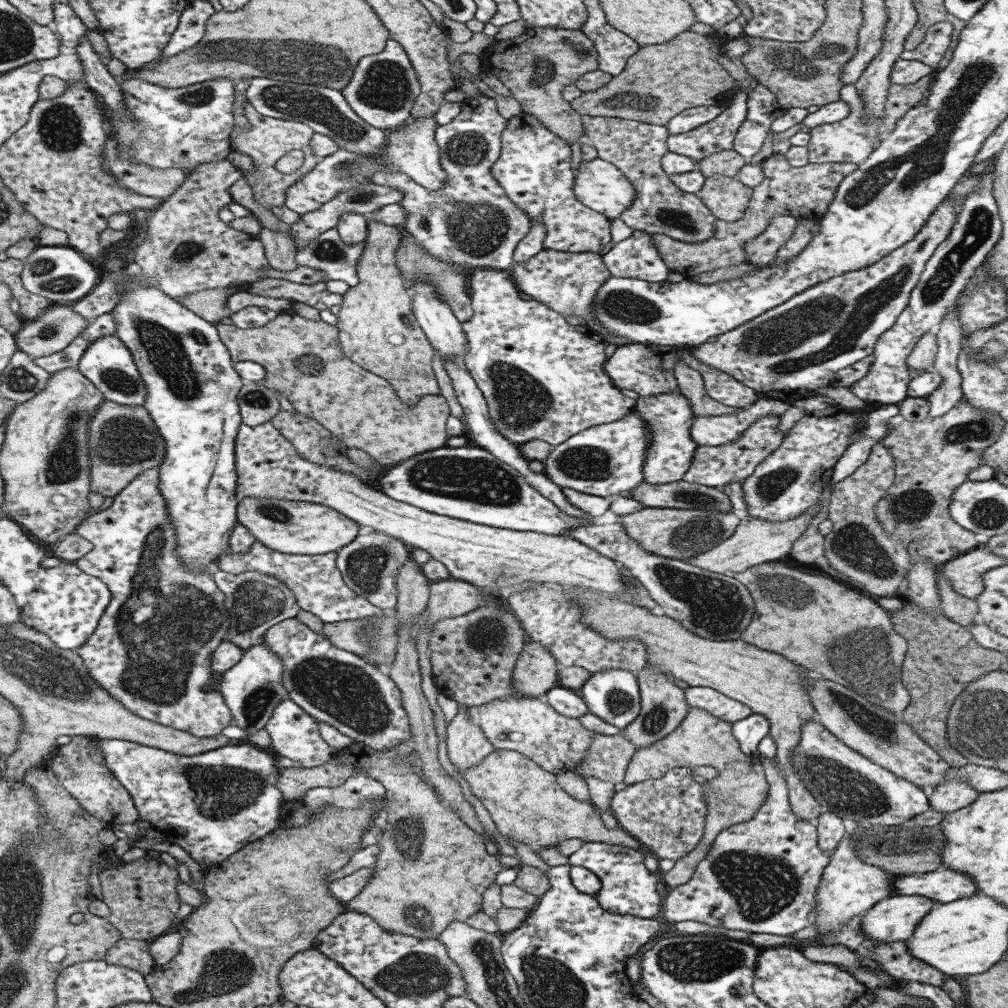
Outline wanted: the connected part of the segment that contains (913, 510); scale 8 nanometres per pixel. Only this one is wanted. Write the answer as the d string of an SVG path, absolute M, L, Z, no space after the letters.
M964 398L960 400L960 403L953 407L946 414L943 414L941 417L932 418L926 417L924 420L916 421L916 420L906 420L902 415L896 414L893 415L893 418L889 422L889 432L888 434L881 440L881 443L891 452L894 460L894 468L895 468L895 479L894 484L890 486L887 490L886 496L883 496L874 507L874 512L877 518L877 521L881 523L881 527L889 534L889 537L892 540L901 540L903 545L908 549L910 564L916 564L921 560L927 560L931 566L941 566L945 564L947 561L956 558L965 552L968 552L970 549L974 549L979 546L978 540L976 540L976 533L971 530L966 530L963 526L960 526L955 520L952 520L952 517L949 515L949 506L951 501L952 493L957 486L960 486L963 482L966 482L970 479L970 472L972 470L980 470L983 466L986 465L986 461L982 459L981 454L985 448L988 448L991 444L994 444L998 438L1000 438L1000 434L1002 434L1003 429L1003 420L999 414L995 412L982 411L976 409L976 407L972 407L970 403L966 403Z

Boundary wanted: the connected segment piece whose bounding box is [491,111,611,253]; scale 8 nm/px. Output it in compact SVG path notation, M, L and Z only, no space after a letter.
M521 111L508 121L508 127L501 136L501 151L498 160L492 165L493 177L504 188L505 193L521 208L531 220L544 223L546 236L544 249L559 250L567 253L598 253L611 241L611 219L588 206L584 206L573 191L575 179L574 166L578 154L570 149L570 144L544 127L533 115Z

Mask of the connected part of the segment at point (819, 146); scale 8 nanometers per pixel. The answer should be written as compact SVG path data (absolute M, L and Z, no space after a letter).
M846 84L840 89L840 100L850 107L846 118L827 126L810 130L809 162L812 164L851 162L858 165L878 146L884 135L882 118L868 118L864 114L864 103L853 84Z

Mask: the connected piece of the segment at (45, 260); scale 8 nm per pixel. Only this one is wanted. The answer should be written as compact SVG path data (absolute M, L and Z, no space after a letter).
M38 244L24 259L20 280L28 292L47 298L52 303L61 303L85 297L97 285L98 276L100 273L96 272L90 259L88 262L88 258L73 247Z

